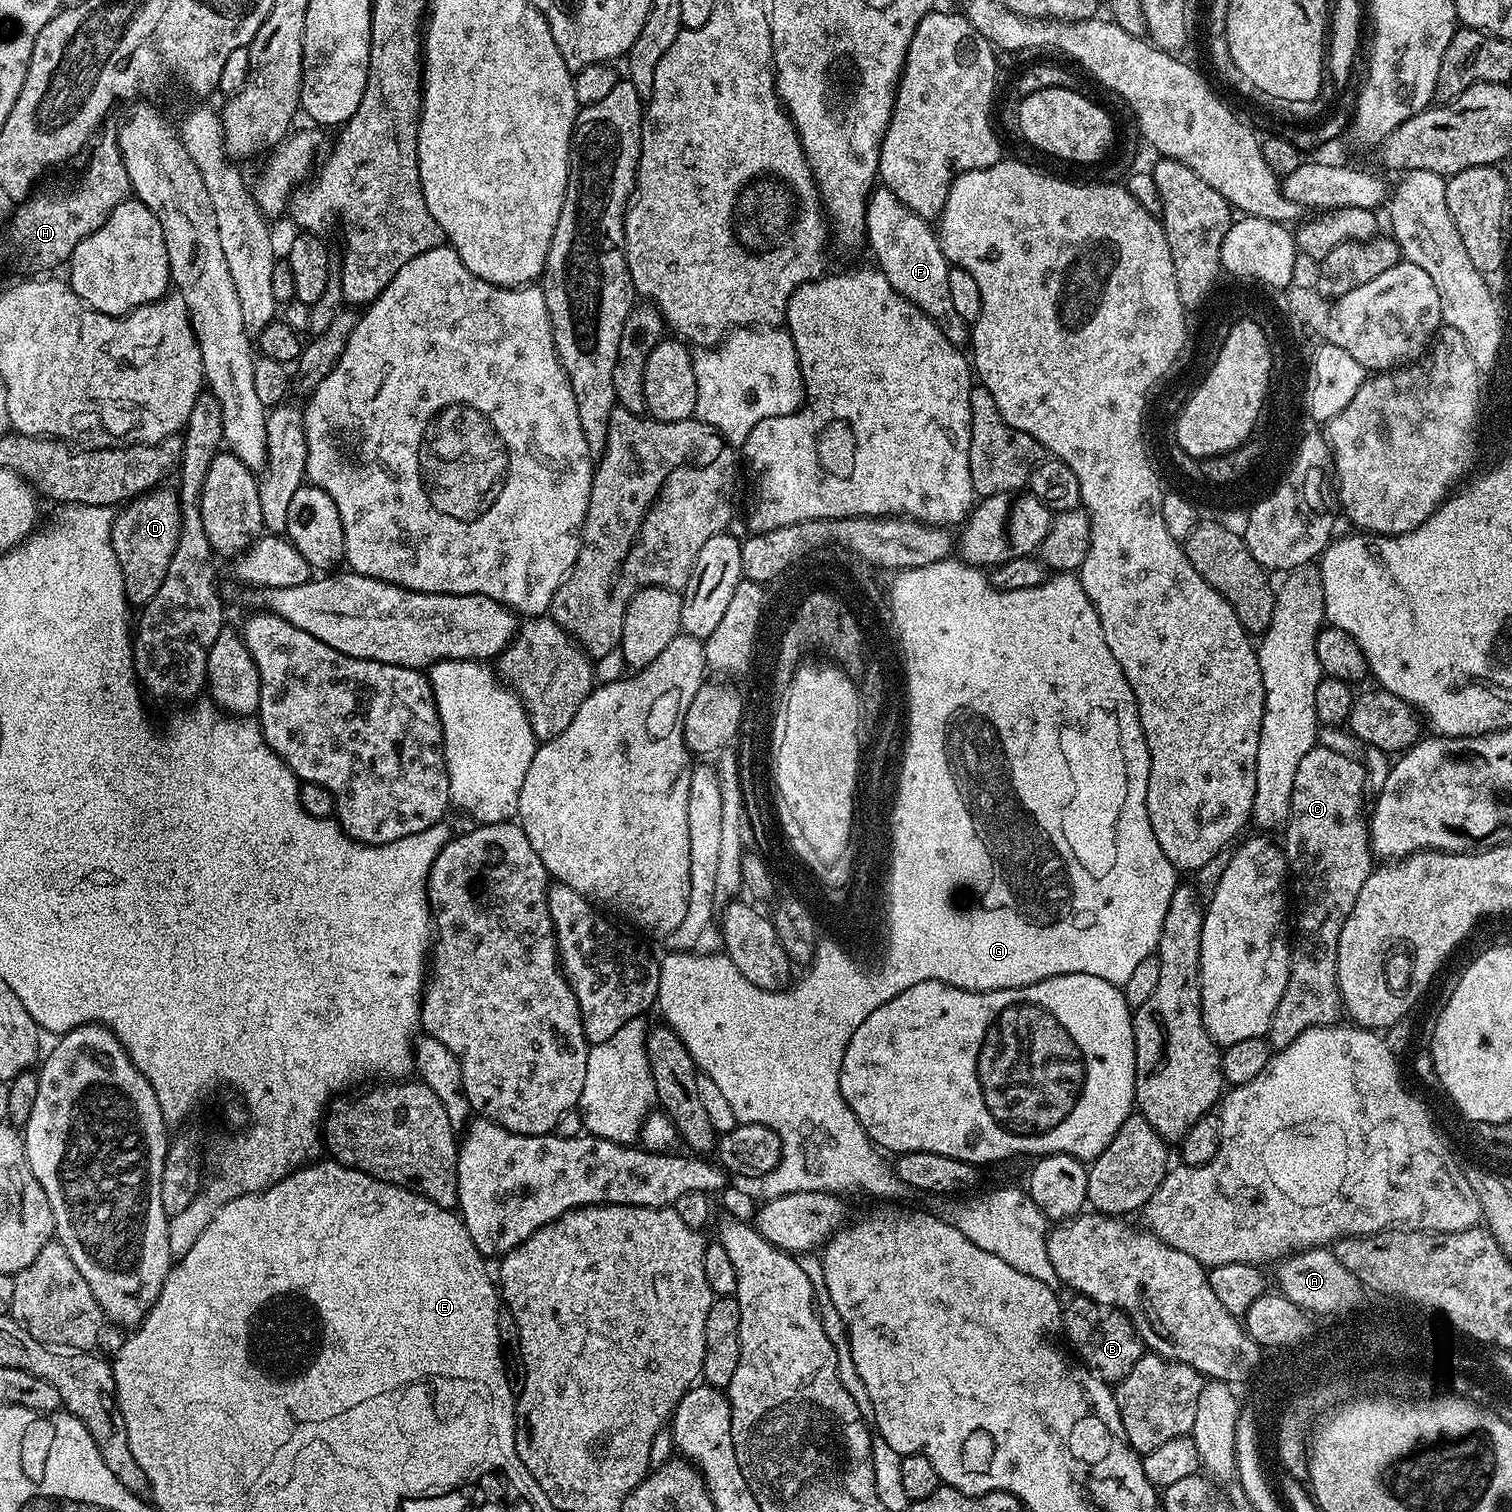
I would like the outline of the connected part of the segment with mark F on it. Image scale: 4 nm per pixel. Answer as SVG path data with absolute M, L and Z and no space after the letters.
M880 186L869 195L864 226L866 244L872 247L872 252L876 255L875 267L879 268L882 274L886 274L890 286L894 286L894 290L898 290L898 294L902 294L902 298L906 298L914 306L921 308L940 327L942 334L946 334L946 338L951 344L963 345L963 340L965 343L969 339L970 328L962 318L958 318L958 314L954 311L954 301L950 299L950 278L948 277L950 265L947 258L944 257L943 250L940 249L940 241L933 225L929 221L923 220L918 214L914 214L914 210L907 208L889 188Z

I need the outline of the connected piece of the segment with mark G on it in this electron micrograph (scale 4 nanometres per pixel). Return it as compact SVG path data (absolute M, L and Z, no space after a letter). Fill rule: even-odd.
M956 558L939 560L927 568L905 568L895 573L894 580L894 622L898 648L902 653L902 666L908 673L916 676L916 710L918 710L918 726L916 726L916 756L910 756L910 776L908 776L908 794L900 794L900 838L908 840L908 856L900 862L900 870L896 878L891 880L891 898L894 914L900 922L898 926L898 958L900 958L900 976L892 978L888 984L894 994L902 994L908 990L908 983L915 979L945 980L952 979L959 988L967 988L969 992L989 992L999 988L1021 988L1039 980L1062 974L1094 974L1094 978L1106 978L1106 982L1123 986L1130 974L1138 968L1138 964L1147 956L1157 951L1162 922L1166 918L1166 910L1170 910L1170 898L1178 883L1178 870L1162 854L1162 846L1158 846L1158 838L1154 838L1154 830L1150 826L1150 814L1146 810L1146 790L1150 778L1150 754L1146 746L1144 731L1140 725L1140 715L1134 694L1130 690L1130 682L1126 682L1126 674L1122 674L1122 666L1118 666L1118 658L1110 654L1110 646L1106 646L1106 638L1102 638L1102 622L1098 622L1098 614L1086 594L1082 590L1079 579L1072 574L1056 574L1042 586L1034 586L1030 590L1010 590L1003 592L992 586L991 579L984 576L979 567L965 564Z

